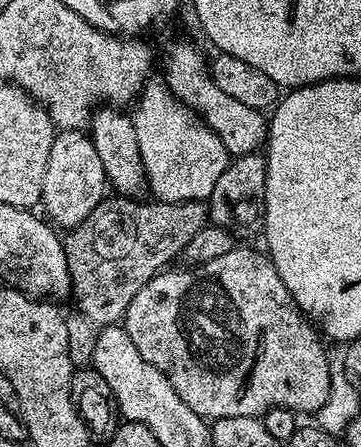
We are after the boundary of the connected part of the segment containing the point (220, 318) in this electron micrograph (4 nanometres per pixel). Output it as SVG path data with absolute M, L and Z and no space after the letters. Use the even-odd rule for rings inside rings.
M233 249L230 253L225 253L223 257L214 257L214 261L206 261L199 265L180 265L177 271L172 271L173 269L161 271L144 284L142 289L138 290L137 296L130 301L122 318L123 329L126 333L130 333L130 341L134 341L138 353L142 353L142 357L146 357L146 361L150 361L154 369L162 372L170 381L170 385L174 385L178 397L182 397L182 401L186 401L186 405L190 405L190 409L194 409L194 413L198 413L206 421L233 419L247 415L260 417L265 411L275 407L285 407L297 413L303 413L303 411L315 413L318 409L322 409L322 405L326 405L326 397L330 397L332 388L332 363L324 352L325 340L300 310L290 289L286 289L282 277L278 277L278 269L273 265L271 258L264 253L259 255L256 251L240 250Z

